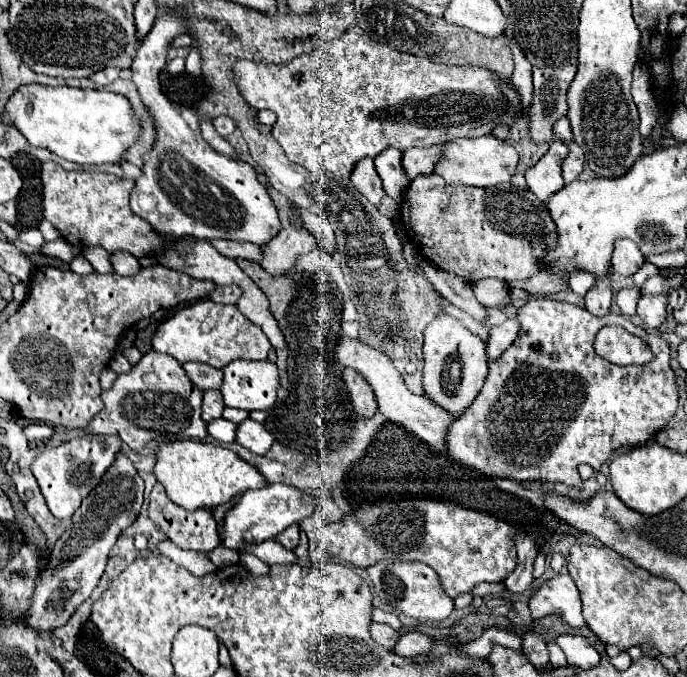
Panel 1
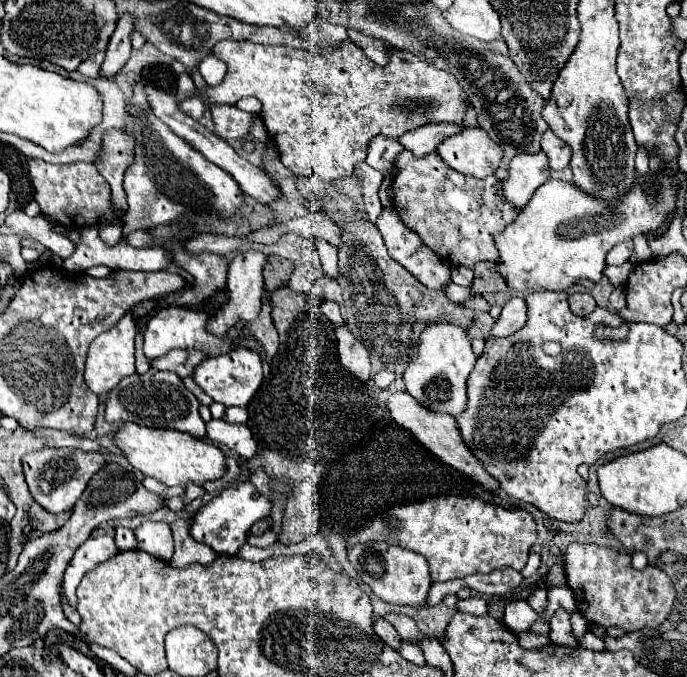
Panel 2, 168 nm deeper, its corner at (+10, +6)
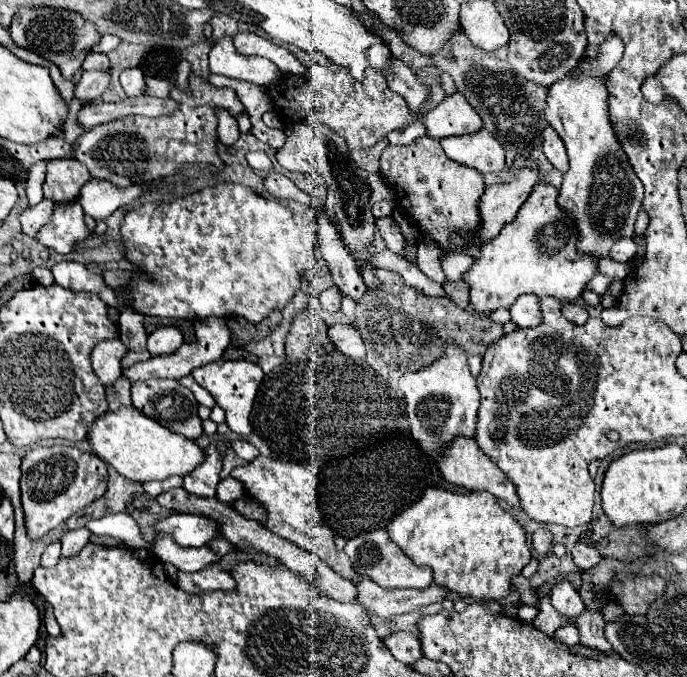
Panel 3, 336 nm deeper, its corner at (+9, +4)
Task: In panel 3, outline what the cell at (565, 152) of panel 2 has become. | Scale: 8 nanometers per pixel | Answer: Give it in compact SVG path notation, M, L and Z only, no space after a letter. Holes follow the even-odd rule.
M548 125L542 133L542 151L546 155L546 159L558 169L558 171L566 171L568 169L568 157L566 157L566 147L562 143L562 139L558 137L558 133Z

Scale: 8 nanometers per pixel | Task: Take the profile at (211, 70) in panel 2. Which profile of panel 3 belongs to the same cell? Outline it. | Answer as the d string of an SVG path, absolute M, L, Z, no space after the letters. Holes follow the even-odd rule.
M224 35L212 45L210 71L262 87L274 87L282 81L280 69L270 59L238 53L232 43L232 35Z

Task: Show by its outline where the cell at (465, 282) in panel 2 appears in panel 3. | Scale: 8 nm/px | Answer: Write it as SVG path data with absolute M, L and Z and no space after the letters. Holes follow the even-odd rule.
M450 253L450 255L444 255L440 261L448 281L460 281L462 275L472 267L472 257L466 253Z

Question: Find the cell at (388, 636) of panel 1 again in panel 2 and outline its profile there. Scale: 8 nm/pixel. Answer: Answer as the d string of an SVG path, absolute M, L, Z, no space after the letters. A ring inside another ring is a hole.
M375 619L373 621L373 631L391 647L391 649L399 649L399 645L401 645L401 635L395 631L395 627L389 623L389 621L385 621L385 619Z

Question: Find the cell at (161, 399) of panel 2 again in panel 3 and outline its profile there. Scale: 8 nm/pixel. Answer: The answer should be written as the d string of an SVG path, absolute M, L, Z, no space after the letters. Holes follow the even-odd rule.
M150 379L150 381L132 383L132 405L138 407L148 417L158 419L160 425L164 425L170 431L176 431L188 439L196 439L202 435L202 421L198 417L196 397L174 379Z

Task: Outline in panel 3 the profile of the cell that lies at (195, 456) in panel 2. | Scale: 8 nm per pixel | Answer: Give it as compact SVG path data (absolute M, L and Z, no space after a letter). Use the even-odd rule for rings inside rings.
M132 405L100 415L88 431L88 443L96 457L112 465L126 479L138 483L162 481L170 475L184 477L194 471L204 459L202 449L194 441L162 427L158 421L150 419L148 415L142 415L142 411Z

